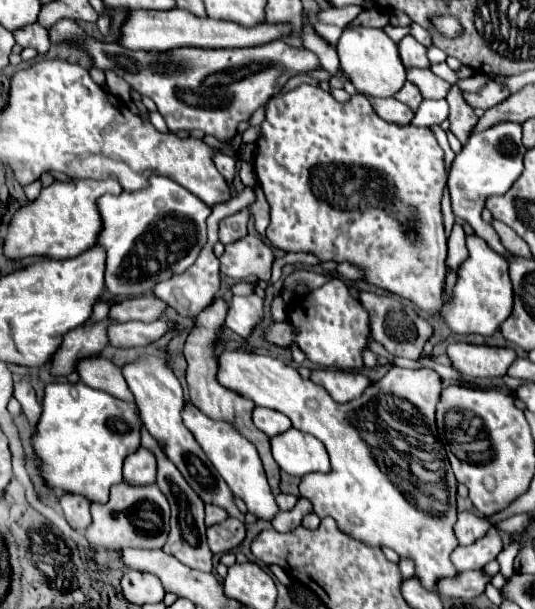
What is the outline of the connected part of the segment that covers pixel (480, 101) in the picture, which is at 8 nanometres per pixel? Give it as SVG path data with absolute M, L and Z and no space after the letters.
M489 81L487 87L483 87L479 93L465 93L467 103L471 107L481 107L481 109L489 109L507 97L509 97L509 91L501 85L497 85L495 81Z

